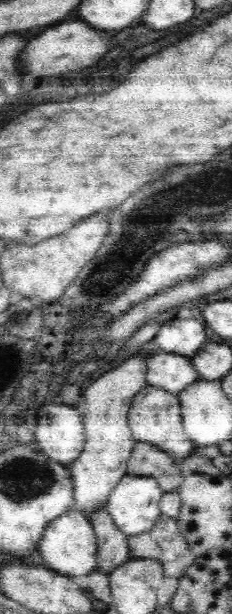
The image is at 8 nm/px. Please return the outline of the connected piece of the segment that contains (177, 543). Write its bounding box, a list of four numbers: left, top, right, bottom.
[130,514,194,578]

